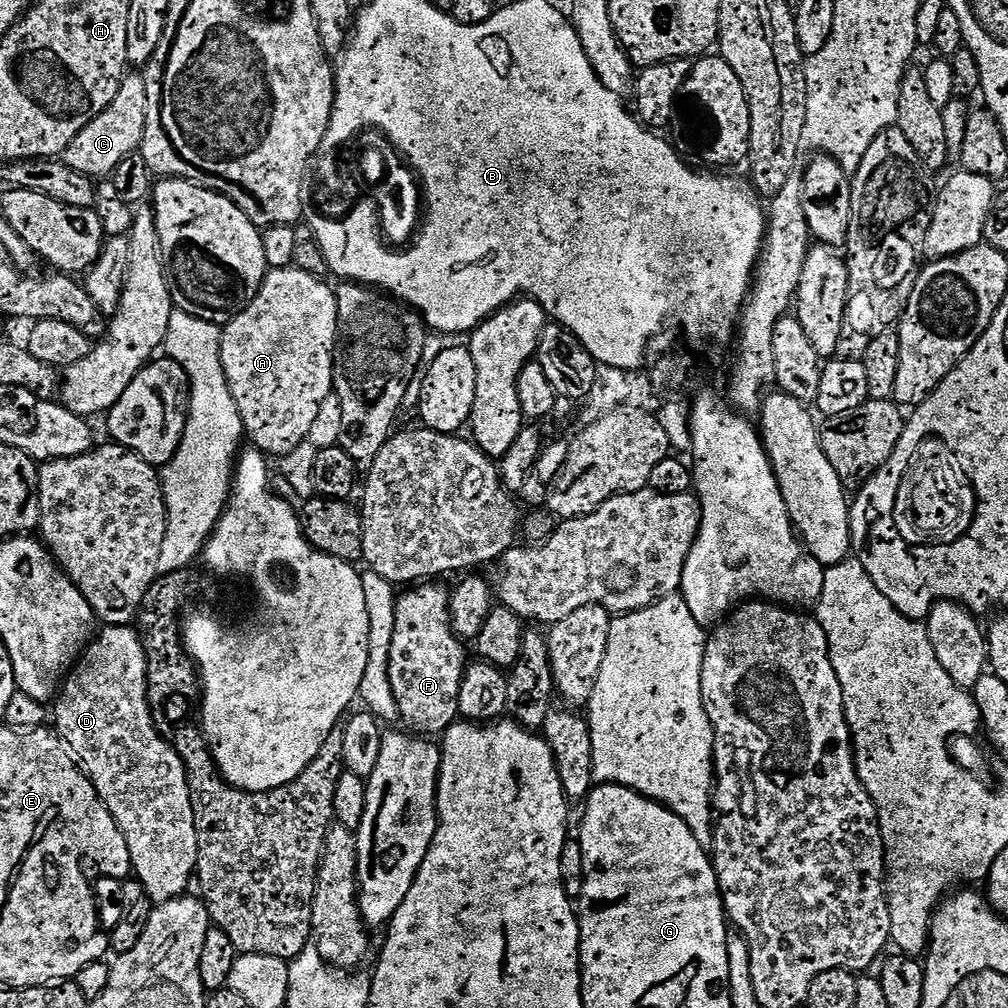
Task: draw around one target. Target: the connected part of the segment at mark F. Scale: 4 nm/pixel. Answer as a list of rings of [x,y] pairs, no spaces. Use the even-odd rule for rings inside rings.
[[[421,583],[411,590],[405,591],[408,593],[397,599],[396,621],[394,622],[393,642],[390,645],[389,656],[389,678],[394,698],[397,700],[399,719],[405,720],[409,724],[407,727],[413,733],[424,738],[439,737],[457,723],[460,716],[458,690],[462,686],[464,669],[470,663],[468,652],[464,649],[465,641],[454,631],[452,613],[449,611],[449,589],[439,588],[436,584],[439,583]]]

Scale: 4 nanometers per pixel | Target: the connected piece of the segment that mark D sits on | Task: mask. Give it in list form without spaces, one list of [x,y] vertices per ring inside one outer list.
[[[108,626],[103,629],[104,633],[97,635],[84,649],[79,660],[69,671],[58,695],[55,697],[56,725],[54,731],[64,741],[69,752],[78,761],[81,769],[86,773],[88,781],[94,786],[94,790],[100,796],[100,801],[108,807],[114,822],[120,828],[121,834],[126,838],[126,846],[130,850],[132,859],[131,871],[135,879],[139,880],[144,888],[144,894],[153,905],[159,906],[168,900],[179,900],[185,895],[188,883],[193,883],[196,863],[198,862],[198,834],[196,833],[196,819],[194,818],[194,806],[192,795],[188,785],[188,769],[184,767],[182,758],[176,752],[175,747],[167,739],[160,737],[157,721],[152,719],[152,705],[148,703],[148,654],[145,641],[139,631],[132,626]]]

